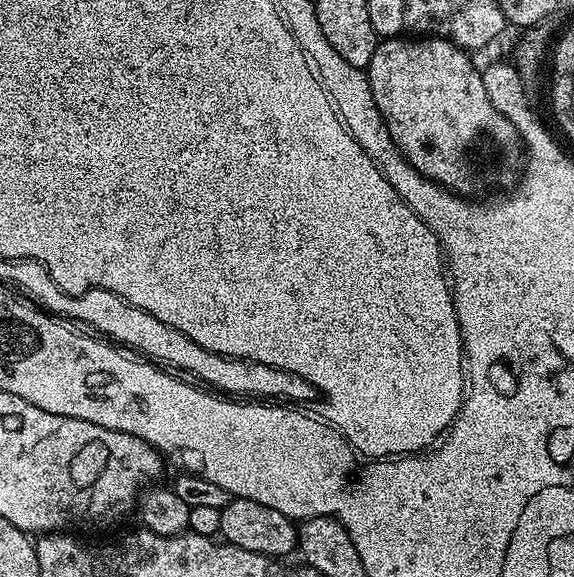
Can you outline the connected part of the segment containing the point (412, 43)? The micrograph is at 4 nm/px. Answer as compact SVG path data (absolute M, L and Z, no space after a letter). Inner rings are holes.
M384 38L377 43L374 58L370 58L366 71L374 102L386 122L386 130L390 130L390 138L394 138L408 164L449 192L476 198L479 192L496 187L506 190L517 183L522 174L522 145L516 128L494 110L494 102L490 102L490 94L486 94L486 86L480 77L481 69L475 68L468 56L471 55L465 49L449 40ZM495 160L496 176L480 176Z

